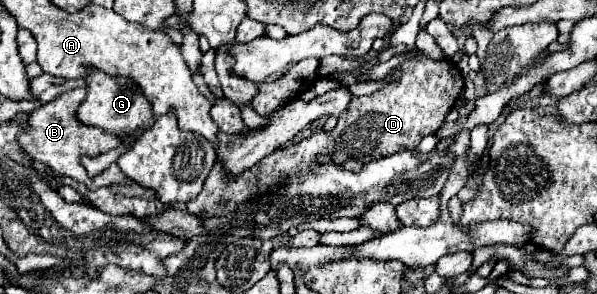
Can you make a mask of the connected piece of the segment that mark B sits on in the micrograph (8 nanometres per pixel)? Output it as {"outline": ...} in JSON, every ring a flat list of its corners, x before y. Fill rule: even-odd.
{"outline":[[76,88,66,94,60,94,52,102,30,112,28,114,28,130,24,130,18,136,22,150,40,162,46,162,56,174,70,176,78,182,84,182,92,190,96,190,98,186,114,184,114,182,130,182,130,180,122,178,118,164,110,166,110,170,106,170,106,174,98,174,98,178,94,178,94,182,90,182,90,178,86,178,86,170,82,170,78,158,82,158,82,154,102,154,102,150,110,150,114,146,118,146,118,136,98,130,94,126,86,126,86,124,78,122,78,118,74,118,74,110,78,110,78,102,84,96,86,96,86,88]]}

